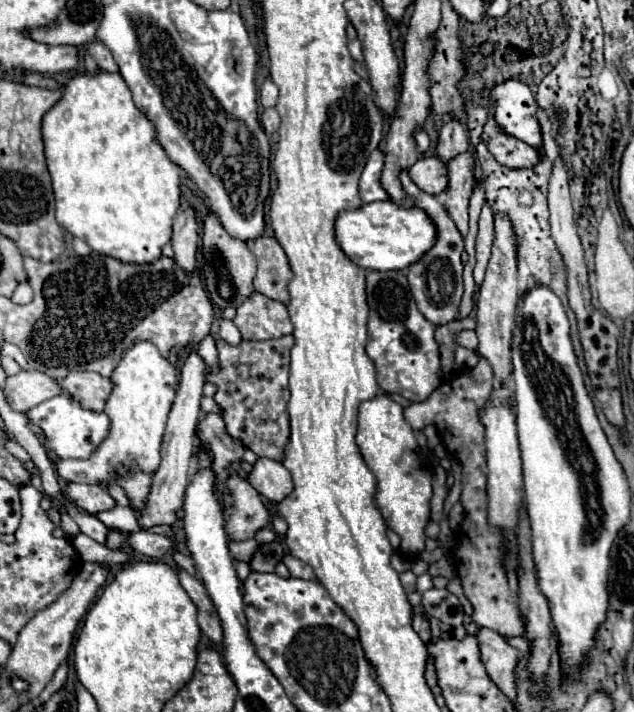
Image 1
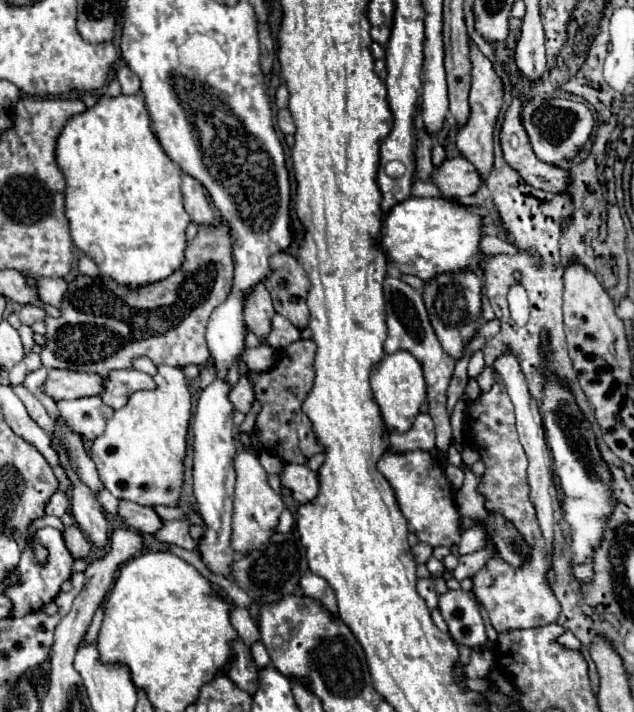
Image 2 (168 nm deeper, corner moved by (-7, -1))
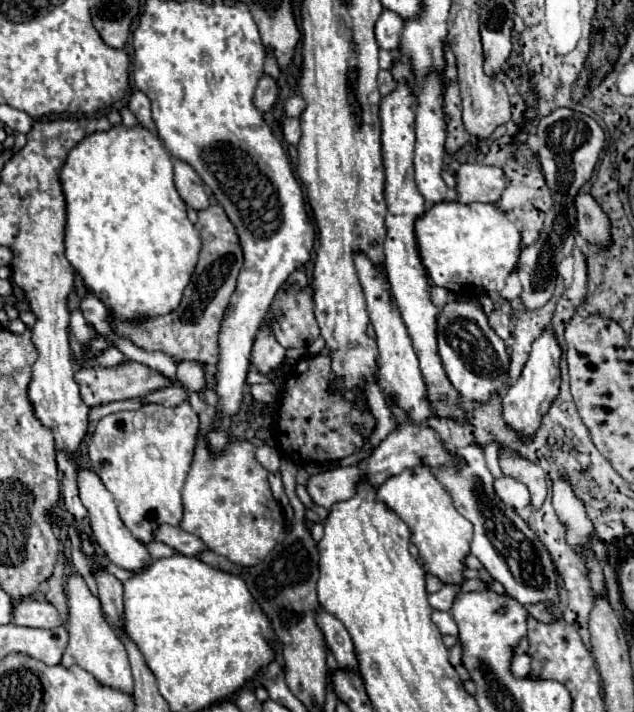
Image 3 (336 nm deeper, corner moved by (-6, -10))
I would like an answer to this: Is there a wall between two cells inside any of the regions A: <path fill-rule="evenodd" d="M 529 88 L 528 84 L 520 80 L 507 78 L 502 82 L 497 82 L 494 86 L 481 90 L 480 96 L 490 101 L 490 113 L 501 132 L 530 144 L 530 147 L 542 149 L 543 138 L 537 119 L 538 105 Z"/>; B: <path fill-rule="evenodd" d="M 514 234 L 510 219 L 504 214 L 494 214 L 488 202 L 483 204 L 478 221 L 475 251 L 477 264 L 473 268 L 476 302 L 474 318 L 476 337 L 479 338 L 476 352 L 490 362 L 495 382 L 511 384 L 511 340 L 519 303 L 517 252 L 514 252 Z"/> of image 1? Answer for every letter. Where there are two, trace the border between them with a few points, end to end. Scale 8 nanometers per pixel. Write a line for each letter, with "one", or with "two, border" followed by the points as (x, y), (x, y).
A: one
B: two, border (495, 214), (493, 216), (494, 235), (491, 251), (479, 287), (477, 302)

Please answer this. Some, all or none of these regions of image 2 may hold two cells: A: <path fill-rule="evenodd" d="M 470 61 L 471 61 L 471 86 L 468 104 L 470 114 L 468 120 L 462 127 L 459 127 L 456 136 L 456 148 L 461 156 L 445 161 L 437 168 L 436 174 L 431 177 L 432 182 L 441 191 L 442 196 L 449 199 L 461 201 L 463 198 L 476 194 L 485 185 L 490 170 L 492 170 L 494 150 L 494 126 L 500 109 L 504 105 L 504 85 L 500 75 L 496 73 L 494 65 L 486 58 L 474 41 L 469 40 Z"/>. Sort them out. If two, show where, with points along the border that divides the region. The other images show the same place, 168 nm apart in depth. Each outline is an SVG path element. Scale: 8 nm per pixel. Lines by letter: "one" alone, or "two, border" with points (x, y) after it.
A: two, border (461, 156), (467, 158), (475, 166), (475, 169), (484, 180)

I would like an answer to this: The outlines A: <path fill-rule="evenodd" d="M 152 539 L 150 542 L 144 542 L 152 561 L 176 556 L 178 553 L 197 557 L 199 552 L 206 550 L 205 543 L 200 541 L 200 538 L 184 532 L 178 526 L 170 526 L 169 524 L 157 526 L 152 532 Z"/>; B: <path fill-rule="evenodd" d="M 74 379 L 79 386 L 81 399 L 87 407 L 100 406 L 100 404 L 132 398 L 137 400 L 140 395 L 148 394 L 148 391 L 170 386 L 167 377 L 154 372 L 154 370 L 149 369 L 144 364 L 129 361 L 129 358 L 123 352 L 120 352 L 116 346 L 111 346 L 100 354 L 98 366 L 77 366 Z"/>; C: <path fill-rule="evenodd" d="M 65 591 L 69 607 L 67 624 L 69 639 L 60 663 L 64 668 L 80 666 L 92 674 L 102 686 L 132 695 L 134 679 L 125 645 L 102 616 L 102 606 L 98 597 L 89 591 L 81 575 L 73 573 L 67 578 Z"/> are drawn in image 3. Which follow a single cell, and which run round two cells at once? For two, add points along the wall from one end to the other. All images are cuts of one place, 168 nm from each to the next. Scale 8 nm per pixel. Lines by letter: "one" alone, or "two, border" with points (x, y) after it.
A: two, border (153, 540), (166, 543), (177, 553)
B: two, border (128, 361), (124, 361), (115, 367), (98, 365)
C: one

